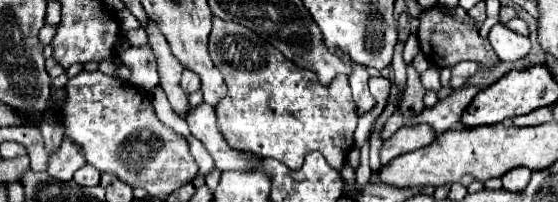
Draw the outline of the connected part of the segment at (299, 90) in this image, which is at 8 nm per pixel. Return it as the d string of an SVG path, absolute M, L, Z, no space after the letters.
M214 17L210 33L210 57L224 75L228 95L218 103L218 127L230 147L248 151L262 157L274 157L290 169L300 169L308 151L320 151L334 169L342 169L348 151L354 147L354 129L358 123L358 107L354 105L352 91L346 75L338 75L332 85L318 85L318 77L310 69L300 69L288 61L276 47L262 41L254 31L242 31L236 23L226 23Z

